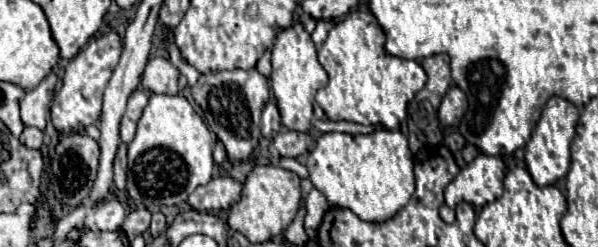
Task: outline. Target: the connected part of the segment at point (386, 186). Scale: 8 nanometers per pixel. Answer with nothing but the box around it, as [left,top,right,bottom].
[307,128,415,222]

